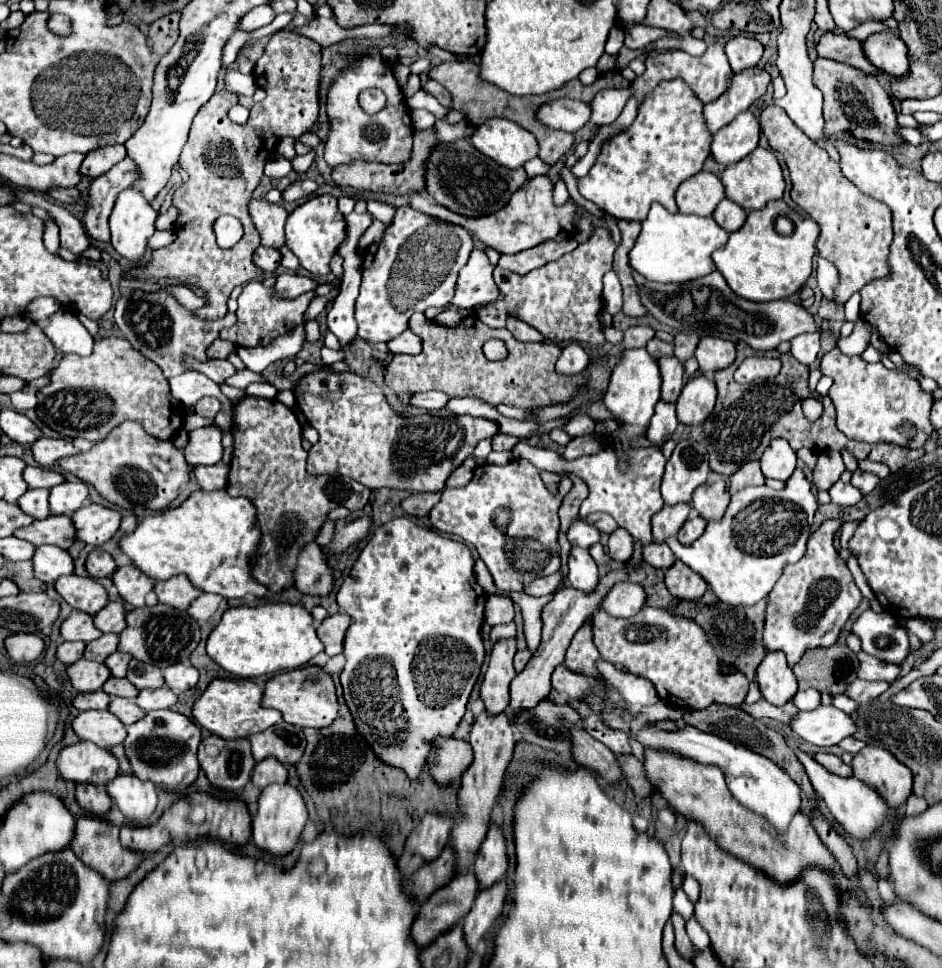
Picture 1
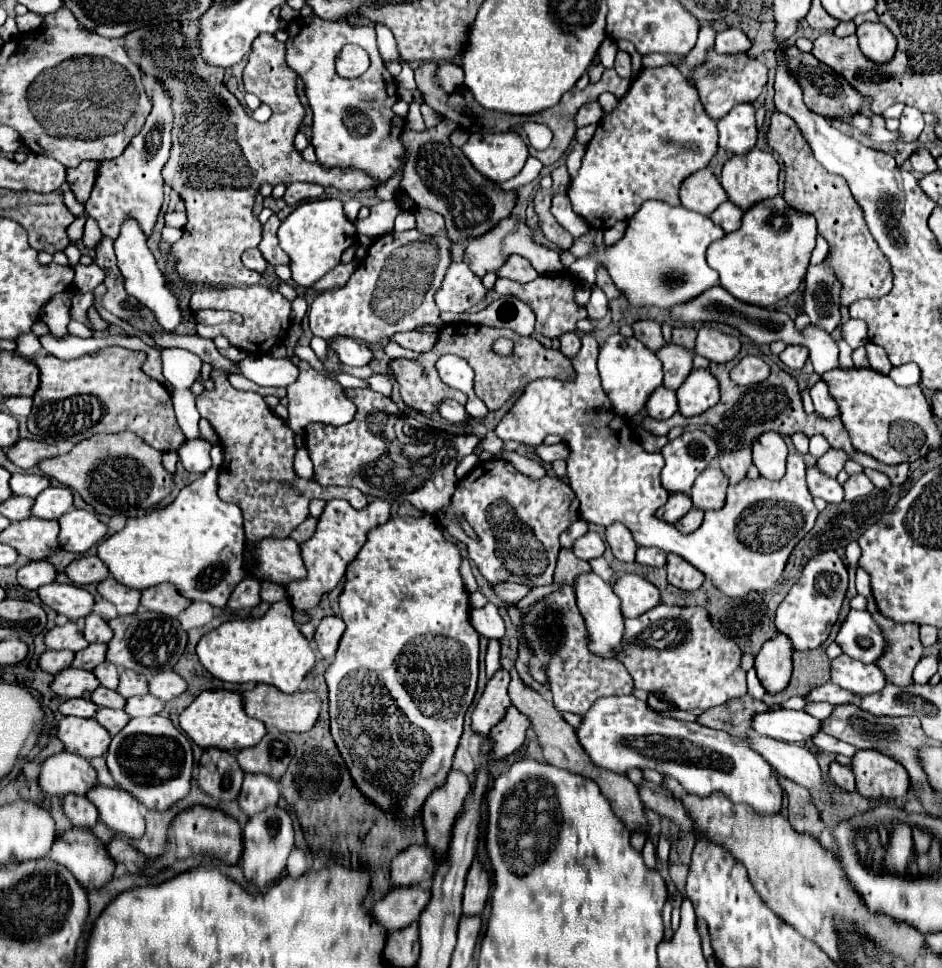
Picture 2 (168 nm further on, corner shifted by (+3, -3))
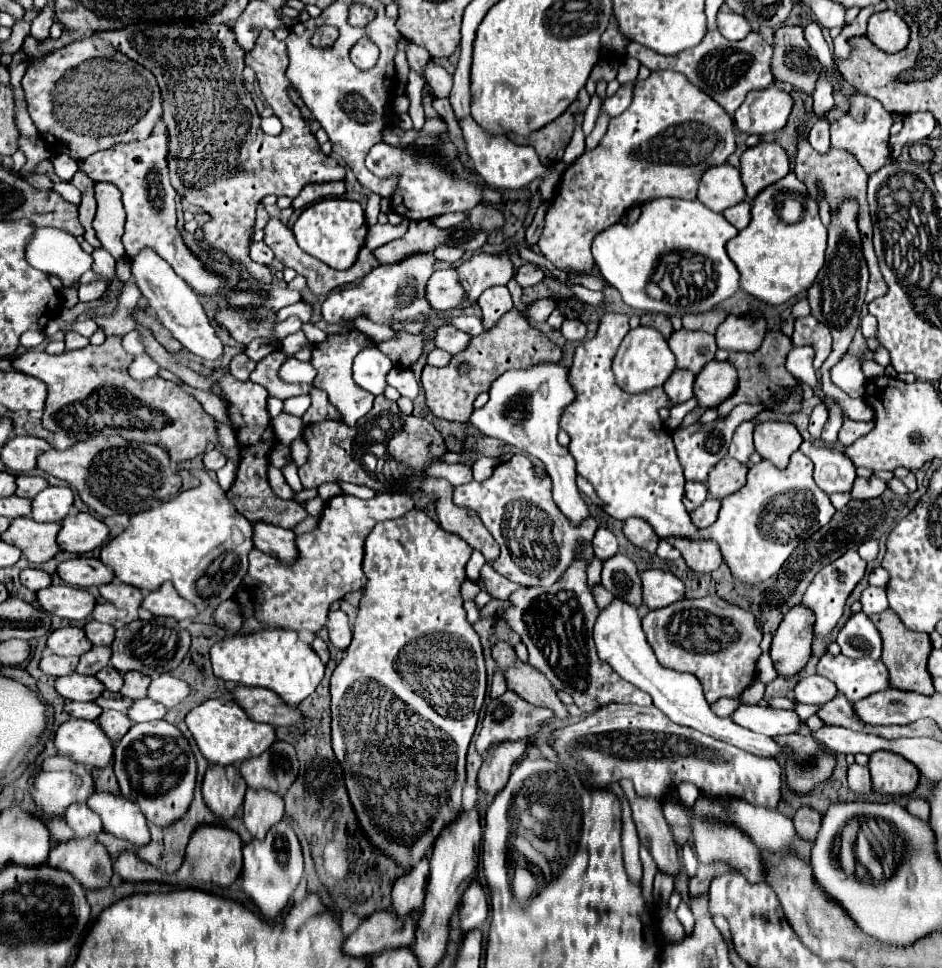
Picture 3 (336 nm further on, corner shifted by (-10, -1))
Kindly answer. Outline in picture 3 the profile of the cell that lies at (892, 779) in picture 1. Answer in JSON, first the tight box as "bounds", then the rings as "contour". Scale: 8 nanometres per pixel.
{"bounds":[868,750,918,794],"contour":[[[890,750],[870,754],[868,768],[872,774],[872,790],[876,794],[910,794],[918,786],[918,768]]]}

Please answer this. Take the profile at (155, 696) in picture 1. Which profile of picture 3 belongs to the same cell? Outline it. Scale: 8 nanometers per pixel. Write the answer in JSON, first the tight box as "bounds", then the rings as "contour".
{"bounds":[128,698,166,724],"contour":[[[142,698],[142,700],[136,700],[132,704],[132,708],[128,710],[128,716],[134,724],[138,722],[150,722],[150,720],[160,720],[164,718],[166,714],[166,706],[150,700],[150,698]]]}

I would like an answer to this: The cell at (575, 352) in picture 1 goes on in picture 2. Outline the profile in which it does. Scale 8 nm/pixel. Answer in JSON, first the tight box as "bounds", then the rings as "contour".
{"bounds":[559,332,581,358],"contour":[[[565,332],[565,336],[559,338],[559,350],[561,350],[565,356],[573,358],[579,348],[581,348],[581,336],[579,336],[577,332]]]}

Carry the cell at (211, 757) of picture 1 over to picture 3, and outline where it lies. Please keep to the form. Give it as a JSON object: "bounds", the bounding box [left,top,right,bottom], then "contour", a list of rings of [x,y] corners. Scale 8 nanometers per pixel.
{"bounds":[202,766,246,820],"contour":[[[210,766],[202,782],[202,796],[206,806],[226,820],[242,808],[246,788],[236,766]]]}

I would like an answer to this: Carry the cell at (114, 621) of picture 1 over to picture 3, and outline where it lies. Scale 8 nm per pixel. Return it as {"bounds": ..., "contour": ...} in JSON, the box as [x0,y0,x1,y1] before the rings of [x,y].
{"bounds":[84,620,116,646],"contour":[[[98,620],[86,622],[84,630],[86,630],[86,636],[92,644],[104,644],[104,646],[110,646],[114,640],[114,634],[116,634],[116,628],[112,624],[104,624]]]}

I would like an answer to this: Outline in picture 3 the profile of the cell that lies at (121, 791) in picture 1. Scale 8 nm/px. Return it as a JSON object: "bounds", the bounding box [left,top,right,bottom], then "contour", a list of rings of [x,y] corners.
{"bounds":[88,792,150,846],"contour":[[[94,792],[88,798],[88,806],[100,814],[104,830],[134,842],[136,846],[150,844],[150,830],[148,822],[132,798],[124,794],[112,794],[112,792]]]}

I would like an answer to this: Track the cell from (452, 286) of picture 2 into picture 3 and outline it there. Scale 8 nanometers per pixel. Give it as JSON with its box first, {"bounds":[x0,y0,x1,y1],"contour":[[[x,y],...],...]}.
{"bounds":[426,268,466,312],"contour":[[[456,268],[434,272],[426,290],[428,290],[426,296],[430,298],[430,306],[434,306],[434,310],[440,312],[454,310],[466,302],[466,290],[462,288]]]}

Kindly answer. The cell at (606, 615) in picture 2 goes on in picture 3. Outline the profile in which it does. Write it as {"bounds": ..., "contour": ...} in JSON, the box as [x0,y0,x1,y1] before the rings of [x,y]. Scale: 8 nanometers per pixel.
{"bounds":[594,598,784,758],"contour":[[[614,598],[598,616],[596,626],[594,626],[594,642],[596,642],[596,650],[600,660],[604,660],[606,664],[610,664],[624,680],[632,682],[634,686],[638,686],[640,690],[648,692],[652,696],[654,706],[658,706],[672,722],[694,728],[702,734],[714,736],[722,742],[728,742],[732,746],[738,746],[754,756],[760,758],[778,758],[784,754],[784,748],[770,736],[764,734],[756,734],[750,732],[742,726],[738,726],[732,718],[720,718],[716,716],[702,692],[702,684],[698,682],[698,678],[694,678],[692,674],[682,674],[682,672],[674,672],[670,668],[664,668],[658,664],[654,650],[650,648],[650,644],[646,642],[646,634],[642,630],[642,618],[640,618],[640,610],[630,604],[624,602],[620,598]]]}

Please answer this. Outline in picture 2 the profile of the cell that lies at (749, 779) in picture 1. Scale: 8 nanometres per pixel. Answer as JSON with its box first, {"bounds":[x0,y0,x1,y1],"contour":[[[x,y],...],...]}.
{"bounds":[577,696,783,814],"contour":[[[609,696],[601,698],[589,708],[589,712],[581,718],[581,724],[577,726],[577,740],[583,746],[583,750],[589,754],[591,762],[597,768],[627,776],[629,770],[639,768],[651,768],[661,774],[673,776],[683,784],[687,792],[693,792],[697,796],[709,796],[709,792],[723,792],[731,802],[735,804],[749,804],[759,814],[777,814],[781,810],[783,802],[783,788],[777,782],[775,772],[769,768],[769,764],[751,748],[745,744],[739,744],[735,738],[731,738],[727,732],[711,730],[707,726],[701,726],[699,722],[681,722],[673,718],[663,718],[661,714],[653,712],[647,702],[635,698],[635,696]]]}

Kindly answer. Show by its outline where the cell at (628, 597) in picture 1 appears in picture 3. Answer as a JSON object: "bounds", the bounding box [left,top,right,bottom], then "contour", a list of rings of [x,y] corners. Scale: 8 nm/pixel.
{"bounds":[642,570,684,610],"contour":[[[646,570],[642,578],[642,604],[648,610],[670,606],[684,598],[684,584],[666,570]]]}

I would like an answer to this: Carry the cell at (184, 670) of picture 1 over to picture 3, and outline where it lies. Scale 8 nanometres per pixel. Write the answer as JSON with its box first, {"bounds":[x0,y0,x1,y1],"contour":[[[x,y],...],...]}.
{"bounds":[148,674,190,708],"contour":[[[160,674],[150,682],[150,688],[148,688],[148,698],[162,702],[166,708],[174,708],[188,694],[190,694],[190,686],[184,680],[174,678],[170,674]]]}

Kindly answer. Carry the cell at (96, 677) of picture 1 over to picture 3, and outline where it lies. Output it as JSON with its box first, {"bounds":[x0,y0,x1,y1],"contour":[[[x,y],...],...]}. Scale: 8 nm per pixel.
{"bounds":[56,672,104,702],"contour":[[[72,672],[56,680],[56,690],[66,700],[88,702],[88,700],[96,700],[104,692],[104,686],[96,676],[84,676],[84,674]]]}

